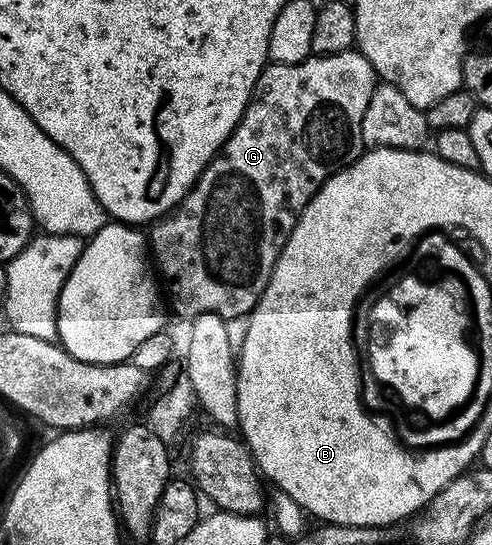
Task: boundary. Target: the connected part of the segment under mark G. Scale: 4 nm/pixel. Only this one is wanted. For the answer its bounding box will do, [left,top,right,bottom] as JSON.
[149,49,377,321]

